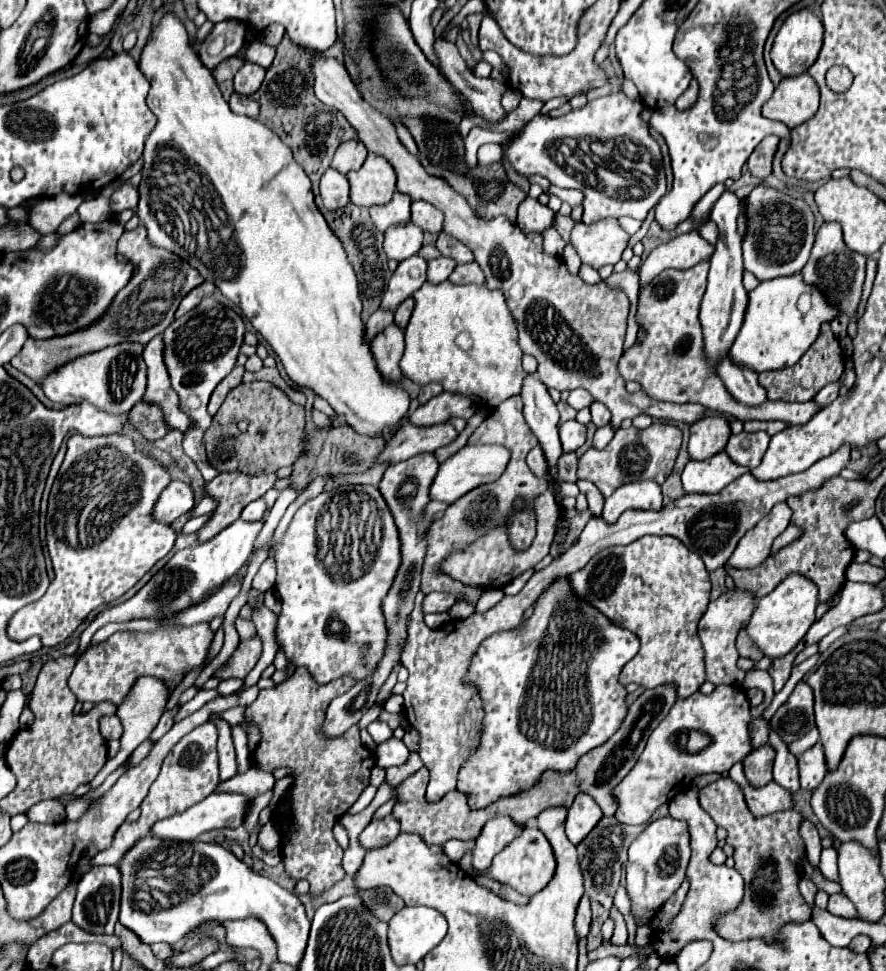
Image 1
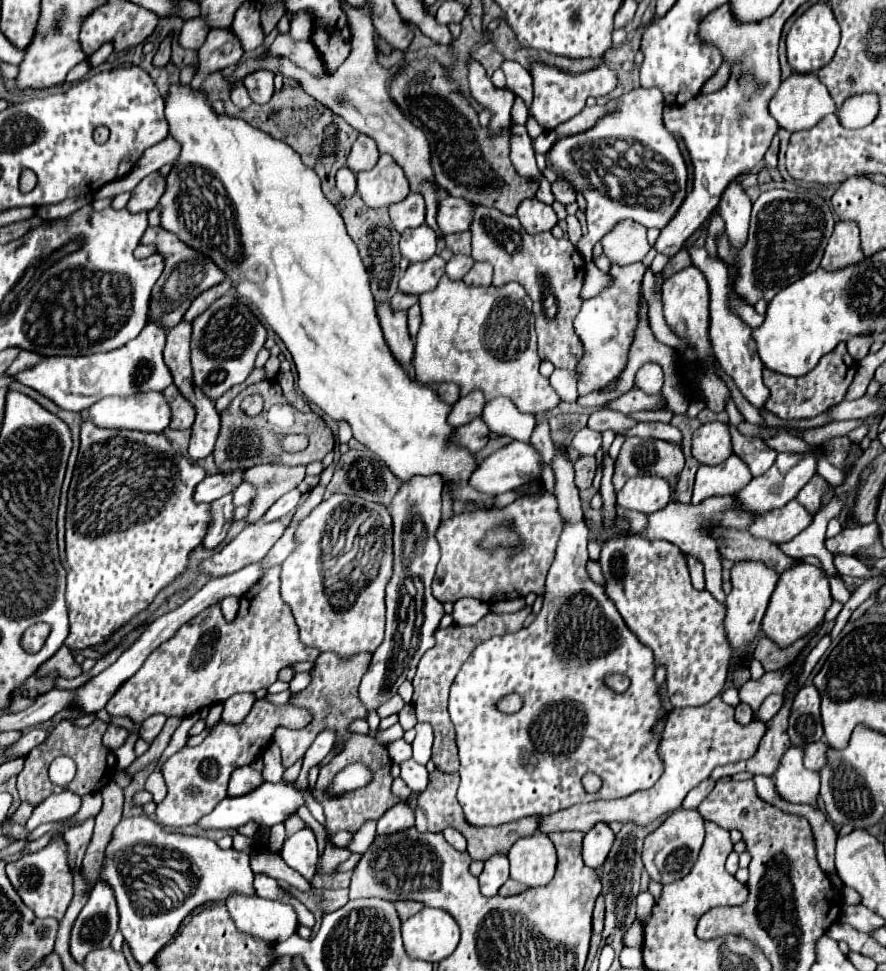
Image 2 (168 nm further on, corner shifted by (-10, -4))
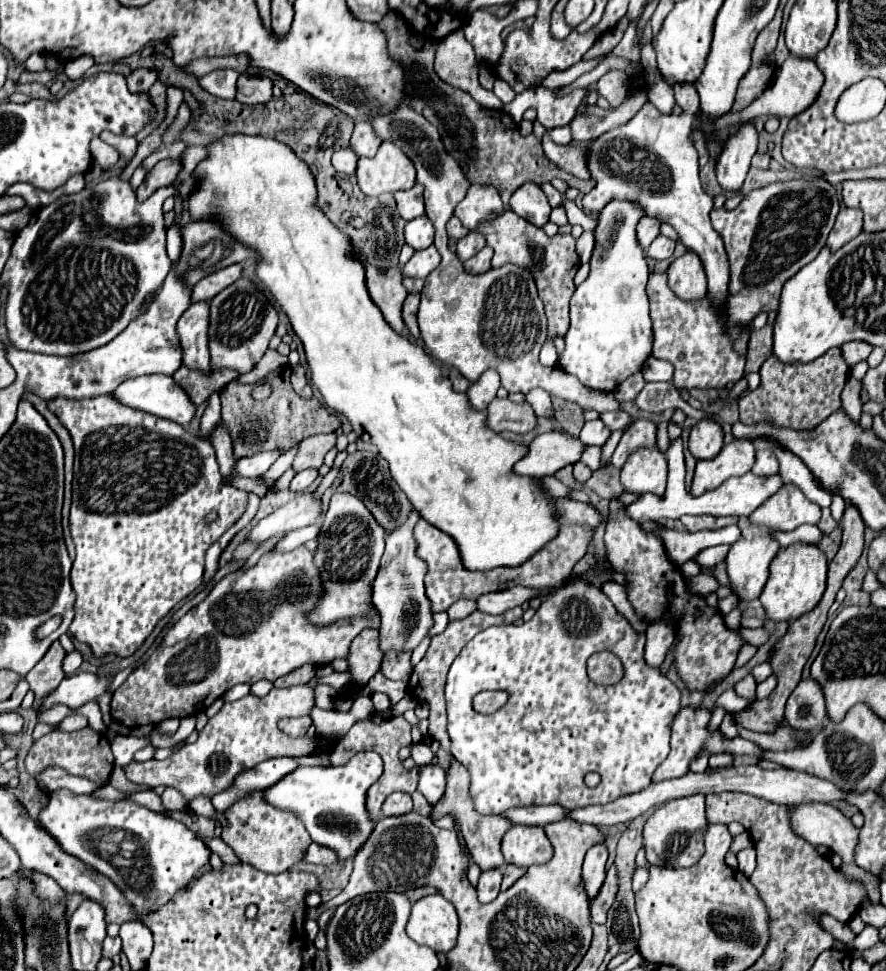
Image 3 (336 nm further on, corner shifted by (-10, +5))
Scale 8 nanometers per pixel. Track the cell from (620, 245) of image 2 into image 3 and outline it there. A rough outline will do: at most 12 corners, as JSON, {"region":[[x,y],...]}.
{"region":[[642,217],[636,239],[642,249],[660,233],[660,221]]}

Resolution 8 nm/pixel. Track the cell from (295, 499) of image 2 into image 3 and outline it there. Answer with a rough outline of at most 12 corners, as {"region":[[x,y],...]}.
{"region":[[316,469],[300,471],[292,483],[292,493],[302,493],[318,477]]}

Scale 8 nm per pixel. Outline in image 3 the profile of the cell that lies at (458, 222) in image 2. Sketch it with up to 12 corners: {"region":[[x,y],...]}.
{"region":[[470,185],[454,215],[464,227],[506,207],[490,185]]}

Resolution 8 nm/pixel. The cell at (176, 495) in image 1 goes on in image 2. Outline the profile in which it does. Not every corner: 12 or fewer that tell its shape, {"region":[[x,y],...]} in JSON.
{"region":[[242,470],[206,476],[196,502],[214,502],[242,484]]}

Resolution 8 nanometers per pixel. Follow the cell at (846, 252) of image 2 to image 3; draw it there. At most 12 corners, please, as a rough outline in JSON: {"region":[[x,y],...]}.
{"region":[[840,209],[828,235],[838,251],[862,231],[862,211]]}

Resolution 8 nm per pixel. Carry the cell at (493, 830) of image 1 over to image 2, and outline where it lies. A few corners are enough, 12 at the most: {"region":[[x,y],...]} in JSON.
{"region":[[496,854],[484,864],[480,892],[496,896],[508,880],[508,858]]}

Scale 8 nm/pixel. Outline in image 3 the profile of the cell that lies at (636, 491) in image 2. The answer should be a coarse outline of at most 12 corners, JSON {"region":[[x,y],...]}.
{"region":[[654,447],[630,455],[620,481],[630,493],[662,495],[666,457]]}

